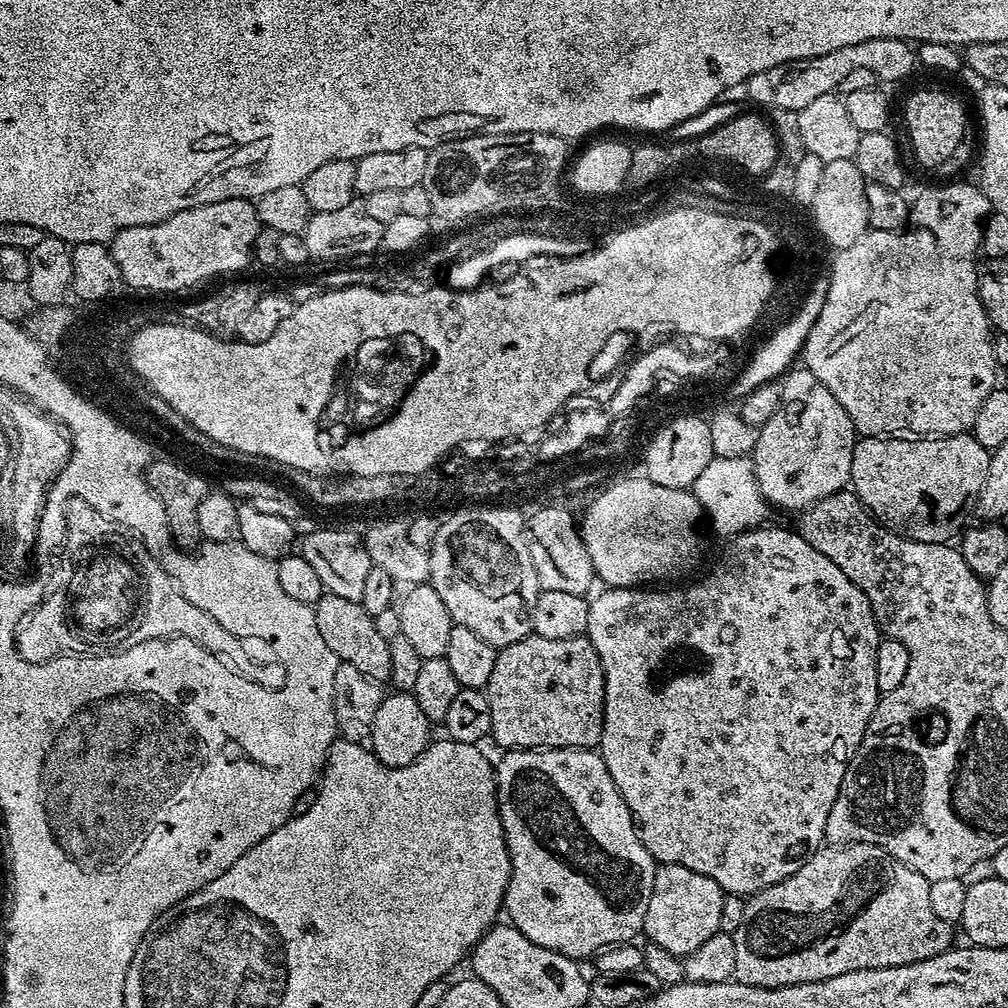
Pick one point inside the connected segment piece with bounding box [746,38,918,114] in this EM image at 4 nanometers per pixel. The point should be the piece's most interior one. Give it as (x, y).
(790, 88)

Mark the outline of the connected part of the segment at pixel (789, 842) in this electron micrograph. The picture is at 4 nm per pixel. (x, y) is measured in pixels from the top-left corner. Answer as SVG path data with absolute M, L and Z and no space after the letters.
M761 526L751 528L749 532L743 532L737 536L731 537L727 541L728 549L721 554L716 560L716 565L709 570L708 576L701 580L696 580L693 584L688 584L685 588L668 588L665 592L655 592L657 589L652 586L641 586L638 588L609 588L605 587L604 592L597 591L591 597L588 606L588 630L587 638L598 650L598 658L602 662L604 671L604 725L602 726L602 738L600 739L599 753L600 757L606 762L606 770L610 770L610 778L614 778L614 786L622 794L626 806L632 812L632 818L638 825L640 841L646 846L646 850L652 855L652 859L660 864L677 864L686 866L686 870L698 870L698 874L706 874L706 878L714 878L718 886L725 894L734 896L743 896L745 898L755 897L757 892L761 892L766 886L774 886L794 870L798 870L802 861L813 850L821 847L825 843L824 831L826 830L826 818L830 818L830 806L834 806L834 798L838 798L838 790L842 786L842 778L846 774L848 764L852 760L852 755L858 750L862 738L866 734L866 726L878 706L882 693L878 690L878 682L874 671L874 654L878 650L882 639L882 633L876 624L876 619L872 613L870 602L826 554L818 554L806 538L800 536L799 531L788 528L772 528L773 526Z

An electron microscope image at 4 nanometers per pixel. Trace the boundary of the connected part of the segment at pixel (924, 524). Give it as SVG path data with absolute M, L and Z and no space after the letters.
M961 434L959 436L934 436L931 438L905 438L903 435L894 436L860 436L854 446L854 458L850 458L850 488L856 493L861 502L868 507L868 511L884 524L886 527L897 532L900 536L905 536L918 542L927 544L942 544L951 541L961 531L965 523L964 515L968 512L968 507L975 505L980 498L980 491L986 482L986 474L990 470L990 452L989 449L982 446L982 442L975 440L970 434Z

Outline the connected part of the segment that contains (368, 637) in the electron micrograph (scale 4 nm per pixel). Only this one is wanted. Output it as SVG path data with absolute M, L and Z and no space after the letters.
M325 592L314 606L318 631L323 641L337 656L339 663L355 666L366 678L377 682L390 681L390 646L386 638L378 635L374 616L360 605L360 601L338 598L338 594Z

